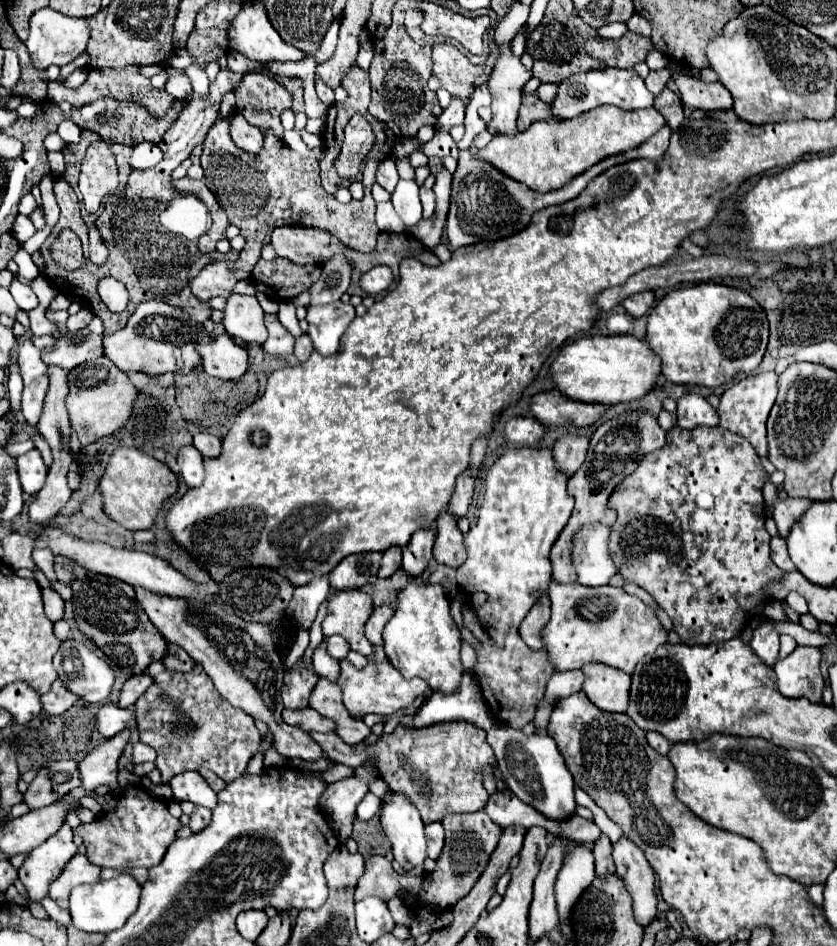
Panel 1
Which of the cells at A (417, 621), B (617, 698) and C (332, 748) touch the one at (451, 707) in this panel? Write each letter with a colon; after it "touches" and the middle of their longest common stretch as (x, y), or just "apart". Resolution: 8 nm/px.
A: touches (449, 693)
B: apart
C: touches (452, 721)

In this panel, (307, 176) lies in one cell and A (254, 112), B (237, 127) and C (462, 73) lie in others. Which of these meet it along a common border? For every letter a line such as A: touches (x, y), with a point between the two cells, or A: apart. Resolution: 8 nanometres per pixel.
A: touches (274, 135)
B: touches (247, 151)
C: apart

